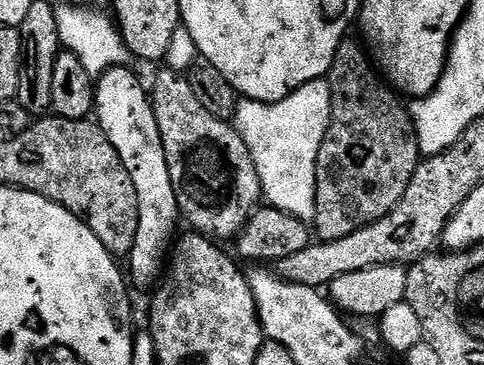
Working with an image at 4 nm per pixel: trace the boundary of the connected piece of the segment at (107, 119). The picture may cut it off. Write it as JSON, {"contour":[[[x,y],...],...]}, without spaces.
{"contour":[[[128,67],[108,69],[95,78],[94,84],[96,86],[94,120],[106,135],[106,139],[110,139],[110,147],[118,151],[118,159],[122,159],[122,167],[126,167],[126,175],[130,175],[130,180],[134,183],[134,191],[138,191],[138,235],[134,235],[134,247],[126,258],[128,264],[126,273],[133,290],[152,291],[157,288],[158,282],[166,272],[166,262],[169,260],[170,250],[177,236],[176,221],[181,220],[178,195],[174,195],[174,183],[170,183],[170,167],[166,167],[166,147],[162,147],[162,135],[158,131],[158,119],[154,119],[149,90],[128,70]]]}

